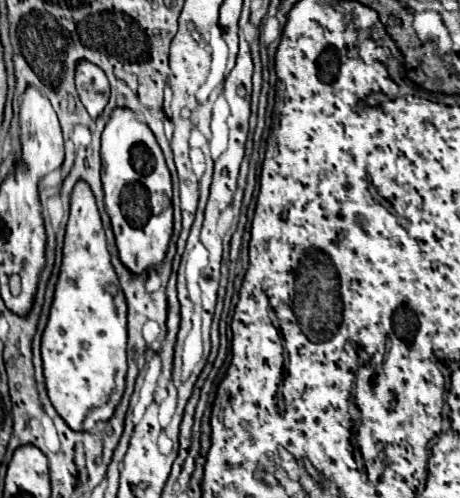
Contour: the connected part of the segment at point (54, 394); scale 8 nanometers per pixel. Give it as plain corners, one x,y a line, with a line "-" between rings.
78,180
74,184
70,196
70,220
66,224
62,266
48,324
42,332
42,360
48,396
56,412
66,420
72,430
88,432
96,426
96,422
106,422
112,418
124,394
126,378
126,300
122,296
114,266
110,264
110,252
106,248
106,236
100,212
94,202
94,194
84,180

